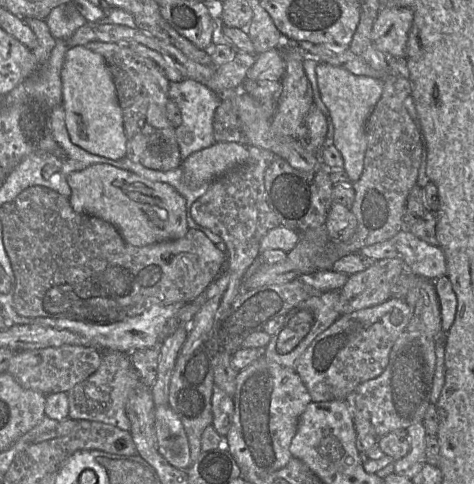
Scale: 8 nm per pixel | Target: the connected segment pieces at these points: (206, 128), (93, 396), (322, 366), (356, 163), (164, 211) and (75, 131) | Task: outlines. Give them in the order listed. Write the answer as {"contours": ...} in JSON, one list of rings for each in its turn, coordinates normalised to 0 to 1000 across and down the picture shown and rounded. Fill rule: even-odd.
{"contours":[[[[388,161],[382,169],[359,169],[357,202],[373,213],[382,229],[384,254],[371,264],[369,275],[380,304],[384,333],[403,318],[439,306],[456,295],[449,267],[451,236],[468,211],[468,205],[460,194],[430,174],[399,161]],[[395,275],[405,281],[403,295],[399,298],[390,295],[386,289]]],[[[211,725],[213,750],[207,762],[141,810],[143,864],[215,872],[274,890],[276,874],[266,855],[266,831],[274,810],[295,787],[295,777],[278,752],[274,729]]],[[[825,614],[804,628],[717,651],[652,713],[624,754],[660,831],[728,826],[762,791],[800,777],[821,750],[825,721],[867,655],[852,618]]],[[[675,128],[667,138],[669,171],[677,205],[703,254],[698,293],[719,316],[724,349],[743,376],[751,376],[766,353],[774,285],[772,252],[800,209],[808,188],[808,165],[776,157],[749,155],[724,140]]],[[[205,339],[141,364],[150,390],[148,424],[162,440],[203,446],[234,461],[257,494],[287,510],[384,492],[397,477],[392,413],[357,380],[316,374],[274,353],[234,341]]],[[[177,95],[146,99],[129,147],[131,217],[150,293],[181,314],[249,331],[266,322],[257,229],[219,118]]]]}

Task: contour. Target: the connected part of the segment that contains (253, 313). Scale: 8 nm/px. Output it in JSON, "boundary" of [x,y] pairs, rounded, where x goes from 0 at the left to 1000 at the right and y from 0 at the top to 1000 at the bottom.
{"boundary":[[[629,574],[597,587],[557,589],[527,599],[511,599],[485,632],[456,657],[439,686],[399,717],[384,713],[359,783],[354,835],[382,868],[397,901],[403,959],[426,932],[428,890],[449,874],[451,764],[466,733],[494,731],[530,688],[553,684],[570,661],[603,651],[633,624],[679,605],[684,603],[639,585]]]}

